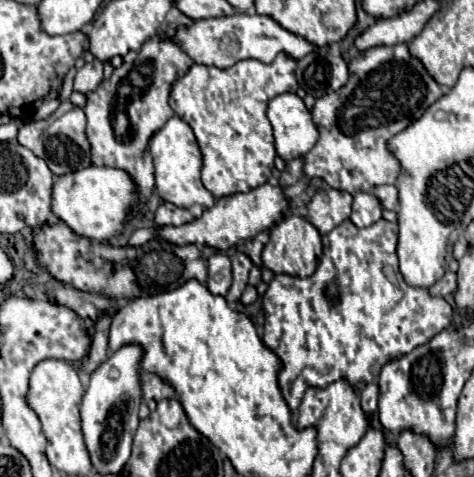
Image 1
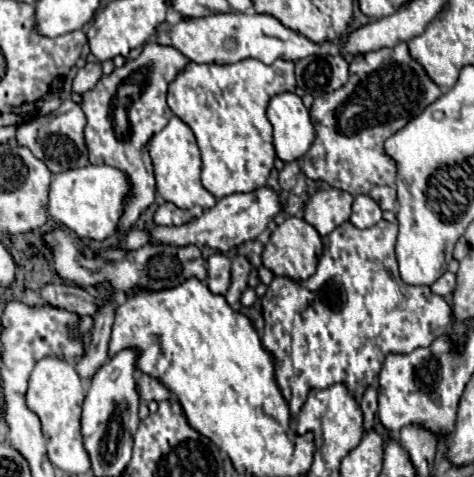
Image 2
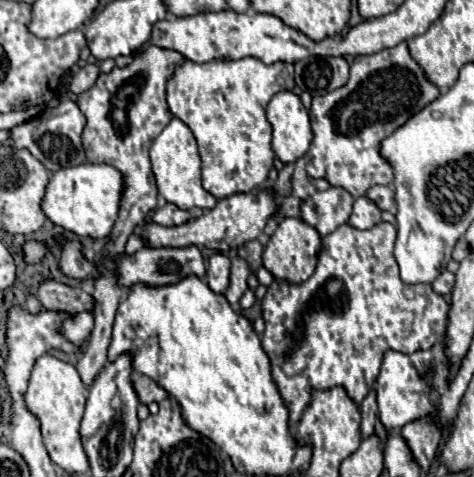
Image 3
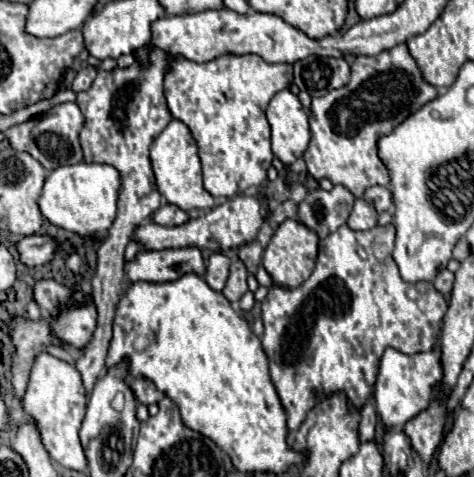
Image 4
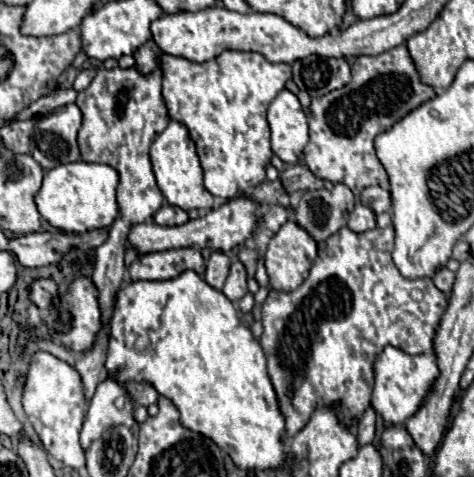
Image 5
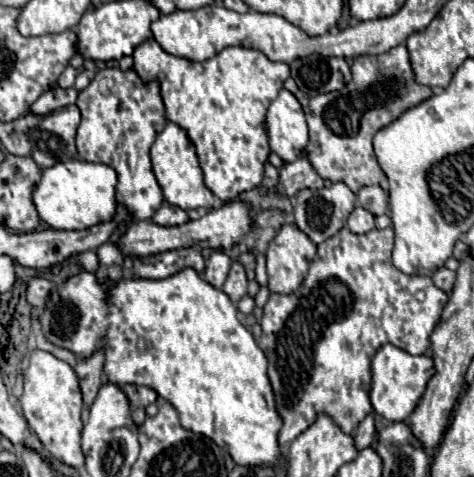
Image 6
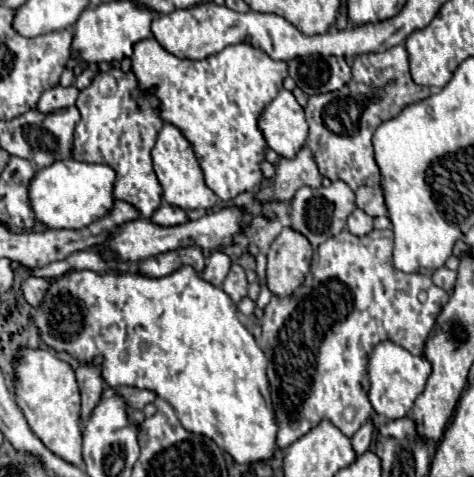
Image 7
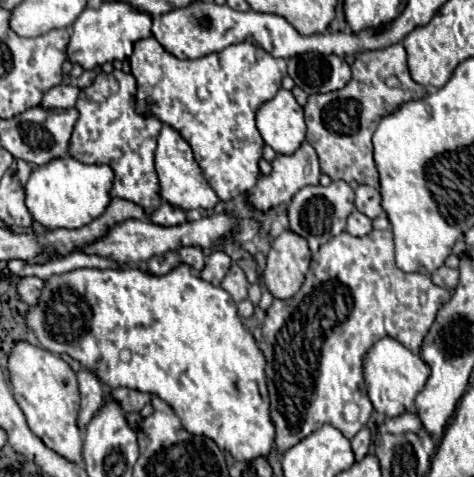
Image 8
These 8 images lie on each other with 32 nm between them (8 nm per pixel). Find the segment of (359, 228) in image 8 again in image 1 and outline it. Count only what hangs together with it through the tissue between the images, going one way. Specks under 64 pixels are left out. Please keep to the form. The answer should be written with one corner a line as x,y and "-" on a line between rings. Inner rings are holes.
356,192
354,194
354,204
352,204
352,216
350,220
358,226
372,226
382,218
382,204
372,196
370,192

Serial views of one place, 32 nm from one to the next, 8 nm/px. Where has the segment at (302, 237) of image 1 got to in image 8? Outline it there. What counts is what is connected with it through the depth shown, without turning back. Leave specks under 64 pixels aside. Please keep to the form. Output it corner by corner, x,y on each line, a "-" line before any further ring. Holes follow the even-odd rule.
284,230
272,242
272,248
268,252
268,264
266,264
266,270
264,270
264,282
266,282
268,290
272,292
272,296
282,298
282,300
292,298
300,290
304,276
308,272
308,266
310,266
308,242
302,236
296,236
292,230

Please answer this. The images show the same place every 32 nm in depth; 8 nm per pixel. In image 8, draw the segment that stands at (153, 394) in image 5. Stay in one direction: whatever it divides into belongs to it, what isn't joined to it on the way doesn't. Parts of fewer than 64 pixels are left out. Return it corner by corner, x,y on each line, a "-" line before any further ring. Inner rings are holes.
116,388
116,390
108,392
108,398
118,400
122,404
124,412
134,412
134,410
142,410
144,404
148,404
152,400
152,394
132,390
132,388

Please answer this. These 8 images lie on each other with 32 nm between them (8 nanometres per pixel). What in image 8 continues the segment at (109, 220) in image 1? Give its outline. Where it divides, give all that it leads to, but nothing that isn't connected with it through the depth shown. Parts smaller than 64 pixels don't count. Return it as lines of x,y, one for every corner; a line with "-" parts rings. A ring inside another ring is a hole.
56,158
46,166
34,168
26,184
26,206
32,212
34,220
48,230
82,228
90,224
96,216
102,216
104,208
108,208
112,200
112,182
114,172
110,166
90,166
74,158

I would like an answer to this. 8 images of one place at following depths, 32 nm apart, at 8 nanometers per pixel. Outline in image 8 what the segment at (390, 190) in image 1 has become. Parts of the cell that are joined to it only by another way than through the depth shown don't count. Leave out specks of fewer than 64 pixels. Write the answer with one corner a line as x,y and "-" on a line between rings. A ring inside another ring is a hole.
358,186
356,188
356,208
368,218
376,218
382,212
382,198
378,188

